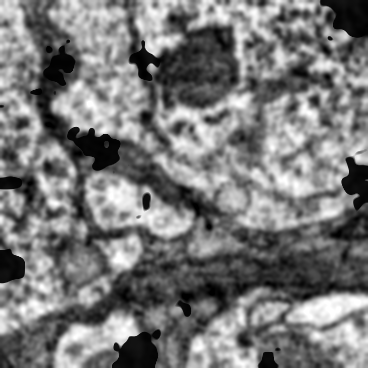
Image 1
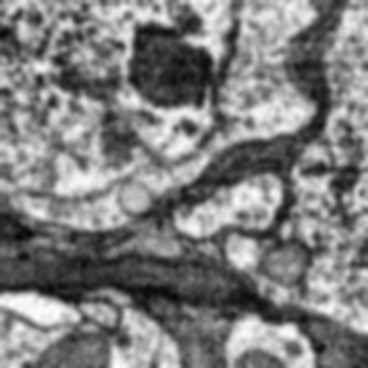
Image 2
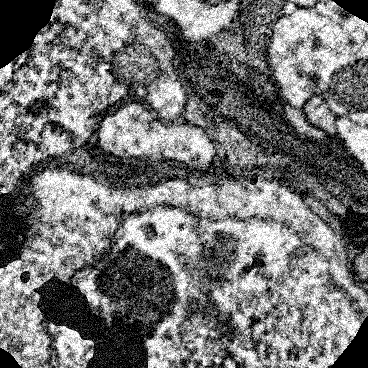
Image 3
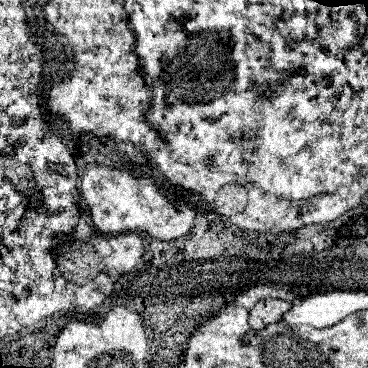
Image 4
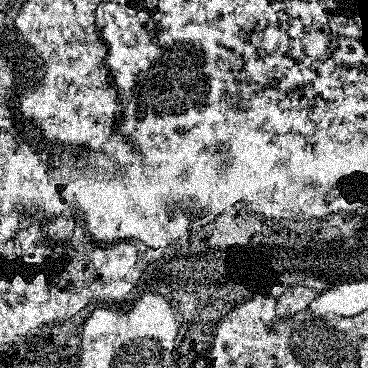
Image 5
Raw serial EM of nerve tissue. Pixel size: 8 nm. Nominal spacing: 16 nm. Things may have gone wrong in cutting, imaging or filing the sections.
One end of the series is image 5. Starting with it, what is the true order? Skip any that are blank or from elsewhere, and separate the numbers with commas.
5, 4, 1, 2, 3

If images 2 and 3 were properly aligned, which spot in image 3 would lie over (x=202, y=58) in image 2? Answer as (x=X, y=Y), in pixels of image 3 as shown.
(x=103, y=283)

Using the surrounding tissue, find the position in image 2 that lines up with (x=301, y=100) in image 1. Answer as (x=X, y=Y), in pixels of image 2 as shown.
(x=66, y=100)

